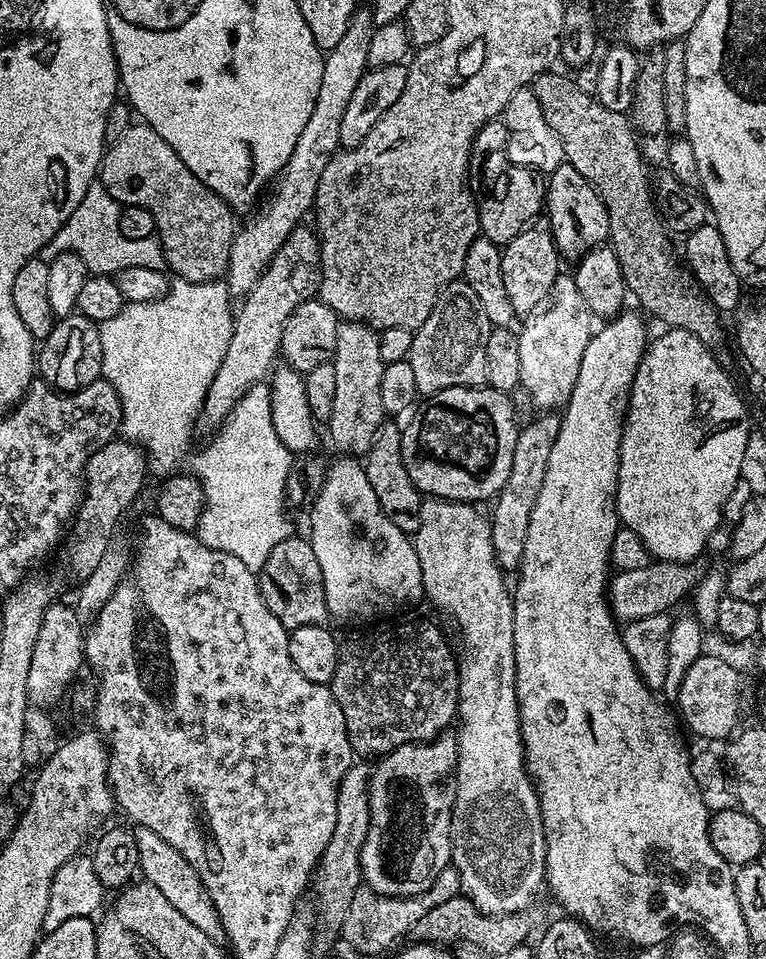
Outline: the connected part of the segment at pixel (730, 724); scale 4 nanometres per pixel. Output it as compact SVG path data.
M705 654L696 659L690 670L686 670L686 678L682 678L682 686L674 693L674 700L679 719L688 723L688 728L694 735L701 736L704 740L724 742L742 724L740 703L744 700L744 680L740 677L739 670L731 668L722 657Z

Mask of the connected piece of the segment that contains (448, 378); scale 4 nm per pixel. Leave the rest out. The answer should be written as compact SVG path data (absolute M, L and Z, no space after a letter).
M461 278L451 280L434 302L434 310L430 310L430 318L422 322L422 326L415 329L414 346L410 346L408 361L414 369L414 383L418 385L418 393L427 398L438 390L446 390L454 386L479 388L486 381L486 338L490 325L486 318L486 310L482 310L482 302L478 302L478 294L474 294L474 286Z

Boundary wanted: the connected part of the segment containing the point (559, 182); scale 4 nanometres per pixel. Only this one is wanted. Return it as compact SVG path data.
M559 164L546 180L546 223L565 261L575 262L608 240L608 211L594 186L574 166Z

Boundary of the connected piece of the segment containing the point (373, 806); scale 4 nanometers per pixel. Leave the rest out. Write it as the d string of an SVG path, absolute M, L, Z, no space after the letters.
M441 734L435 740L422 744L403 744L398 746L387 756L379 761L377 768L373 767L368 781L368 801L370 802L370 830L366 830L366 842L362 842L362 854L360 855L360 875L363 883L370 890L374 890L383 896L417 896L426 890L452 863L452 811L456 801L456 742L455 735Z

